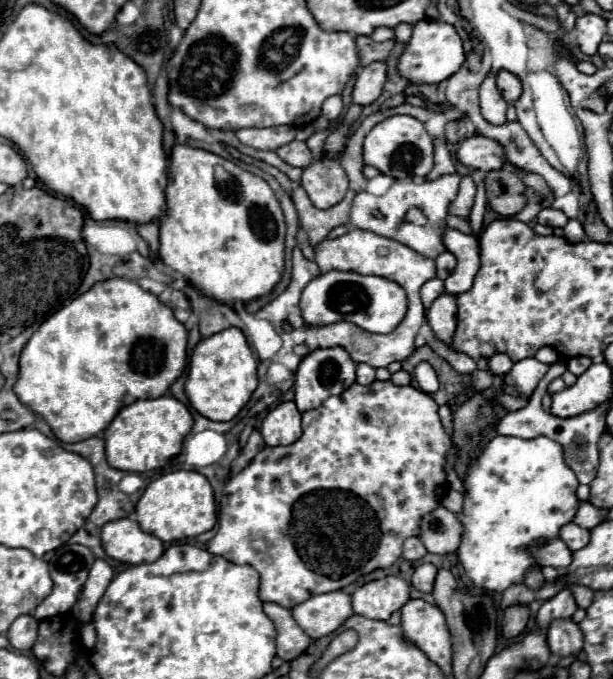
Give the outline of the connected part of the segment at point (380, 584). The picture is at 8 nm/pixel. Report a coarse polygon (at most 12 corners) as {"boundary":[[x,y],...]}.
{"boundary":[[399,577],[361,585],[353,611],[387,621],[409,601],[409,585]]}

